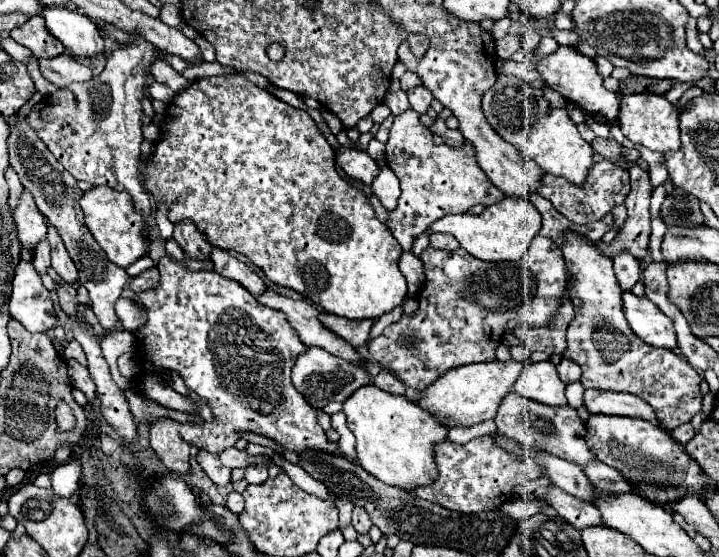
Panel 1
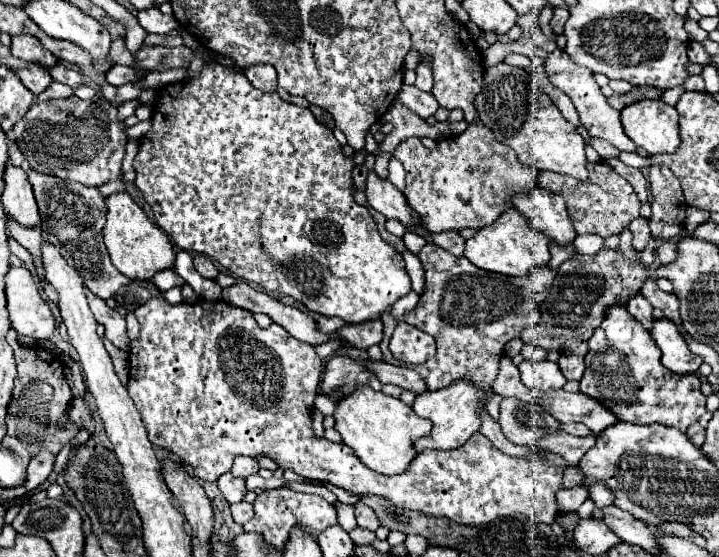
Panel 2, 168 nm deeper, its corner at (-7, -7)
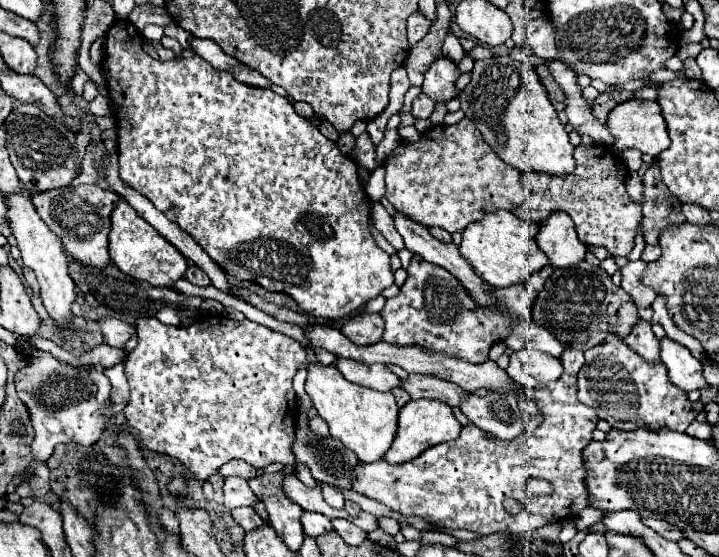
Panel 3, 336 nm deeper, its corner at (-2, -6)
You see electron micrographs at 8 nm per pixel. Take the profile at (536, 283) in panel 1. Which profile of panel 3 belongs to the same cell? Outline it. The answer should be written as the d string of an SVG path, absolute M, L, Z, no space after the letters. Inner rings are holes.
M413 255L411 265L407 269L407 281L401 287L399 295L393 299L387 299L381 317L385 321L385 333L383 341L397 343L397 345L421 345L433 351L441 351L445 355L467 359L471 363L483 363L487 361L487 353L493 343L499 343L509 335L509 319L511 315L529 317L531 315L531 303L535 299L535 293L527 289L525 283L499 289L497 297L503 303L505 313L499 311L487 311L475 307L463 285L443 267L437 267L433 263L423 261L419 255Z

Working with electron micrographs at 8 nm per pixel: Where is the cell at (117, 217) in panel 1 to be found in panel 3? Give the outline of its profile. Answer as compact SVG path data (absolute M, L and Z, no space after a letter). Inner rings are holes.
M121 199L121 203L111 213L111 233L109 233L109 255L111 261L127 275L147 281L155 287L173 287L175 281L185 277L187 259L173 247L167 239L163 239L143 217L135 213L135 209Z

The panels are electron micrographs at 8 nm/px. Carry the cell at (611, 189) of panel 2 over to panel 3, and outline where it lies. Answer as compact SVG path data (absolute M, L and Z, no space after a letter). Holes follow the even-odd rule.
M593 145L593 147L575 147L575 171L569 175L541 175L539 171L527 171L521 175L523 185L529 191L529 199L517 209L517 215L525 221L531 223L545 223L547 217L555 211L563 211L567 213L573 223L575 223L575 231L577 237L585 243L585 245L603 245L611 251L611 255L627 255L633 245L635 245L635 235L637 235L637 227L641 221L641 205L635 203L627 191L625 191L625 177L627 177L627 167L621 163L621 159L617 155L611 153L609 147L603 145Z

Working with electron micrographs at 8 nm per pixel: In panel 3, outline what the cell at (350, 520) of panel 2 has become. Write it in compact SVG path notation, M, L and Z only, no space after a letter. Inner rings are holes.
M321 485L321 495L323 499L327 501L327 505L335 507L335 509L343 509L343 493L337 489L337 487L331 487L331 485Z

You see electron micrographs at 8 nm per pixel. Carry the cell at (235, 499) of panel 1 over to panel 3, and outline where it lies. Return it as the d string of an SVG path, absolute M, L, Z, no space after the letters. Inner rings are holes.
M237 507L237 509L233 509L233 519L235 519L245 531L253 531L253 529L257 529L257 527L263 523L261 517L255 513L253 507Z

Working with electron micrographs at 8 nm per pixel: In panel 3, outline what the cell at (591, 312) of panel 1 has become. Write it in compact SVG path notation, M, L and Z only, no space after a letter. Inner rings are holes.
M609 335L607 343L585 351L585 365L577 375L579 401L593 407L599 419L605 419L613 429L673 429L683 433L703 405L691 403L687 395L669 383L669 375L663 363L647 363L635 351L631 351L623 339ZM621 421L621 423L613 423Z

